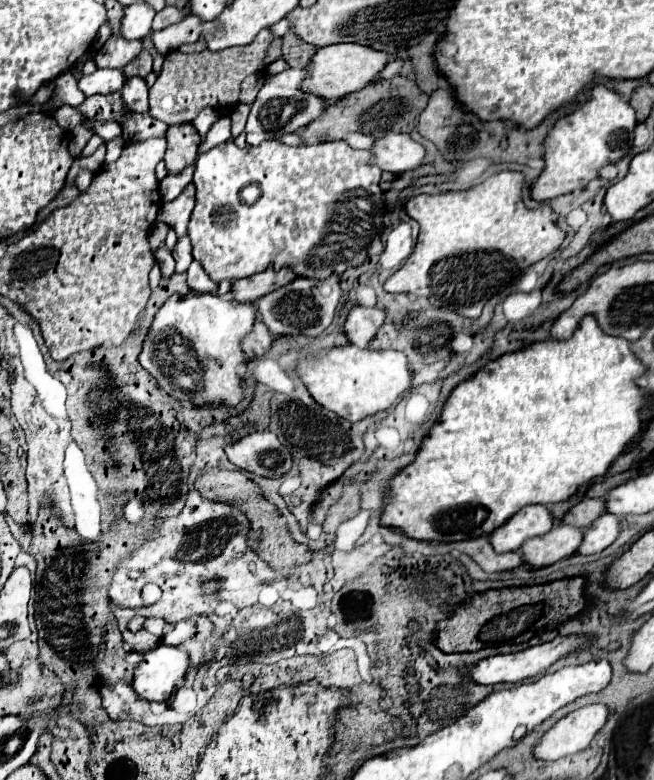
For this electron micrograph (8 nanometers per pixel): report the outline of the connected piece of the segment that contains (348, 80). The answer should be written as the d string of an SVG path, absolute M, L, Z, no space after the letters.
M336 43L330 47L320 47L308 65L310 77L302 83L302 89L320 95L322 99L336 101L348 93L354 93L374 83L388 61L390 55L386 55L384 51L374 51L372 47L362 47L358 43Z

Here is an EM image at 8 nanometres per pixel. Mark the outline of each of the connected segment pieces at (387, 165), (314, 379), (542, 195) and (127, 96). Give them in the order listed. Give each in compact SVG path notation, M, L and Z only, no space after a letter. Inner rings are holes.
M390 133L386 137L376 139L372 153L372 163L382 167L382 171L390 171L394 175L414 171L422 165L426 157L424 147L414 141L408 133Z
M354 345L336 347L332 351L320 353L318 357L306 357L296 365L298 375L308 387L310 395L326 409L332 409L338 417L352 423L388 411L404 393L412 389L414 373L408 367L408 357L404 351L396 349L360 349Z
M594 85L588 99L570 115L560 117L546 137L546 167L532 185L532 199L550 201L560 195L584 189L592 179L600 175L600 169L616 163L632 147L634 129L638 125L636 111L616 91Z
M150 73L146 81L142 77L132 77L122 89L122 107L130 113L148 113L148 87L152 87L156 81L156 75Z

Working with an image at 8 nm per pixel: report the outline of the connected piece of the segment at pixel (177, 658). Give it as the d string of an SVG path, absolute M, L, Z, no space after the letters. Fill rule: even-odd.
M160 645L148 651L134 671L134 689L146 701L168 701L192 669L186 651L170 645Z

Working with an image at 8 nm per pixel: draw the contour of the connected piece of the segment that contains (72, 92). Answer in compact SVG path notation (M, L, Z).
M64 73L56 79L56 89L50 99L50 103L68 103L68 105L80 105L86 97L82 91L78 91L78 81L72 77L72 73Z

